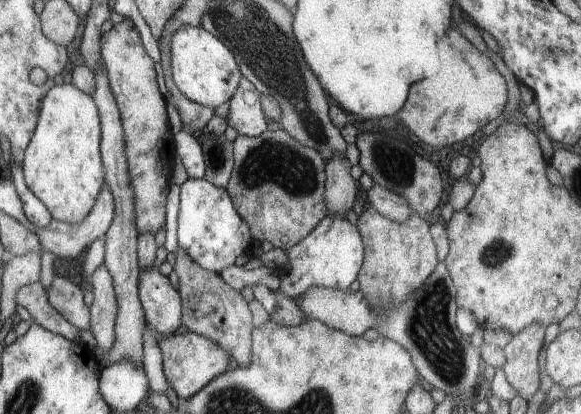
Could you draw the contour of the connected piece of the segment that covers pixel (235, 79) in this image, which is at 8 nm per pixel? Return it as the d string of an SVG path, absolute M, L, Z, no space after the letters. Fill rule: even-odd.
M200 26L177 27L169 43L169 64L171 78L180 93L186 99L212 109L234 95L242 77L230 50L216 36Z

